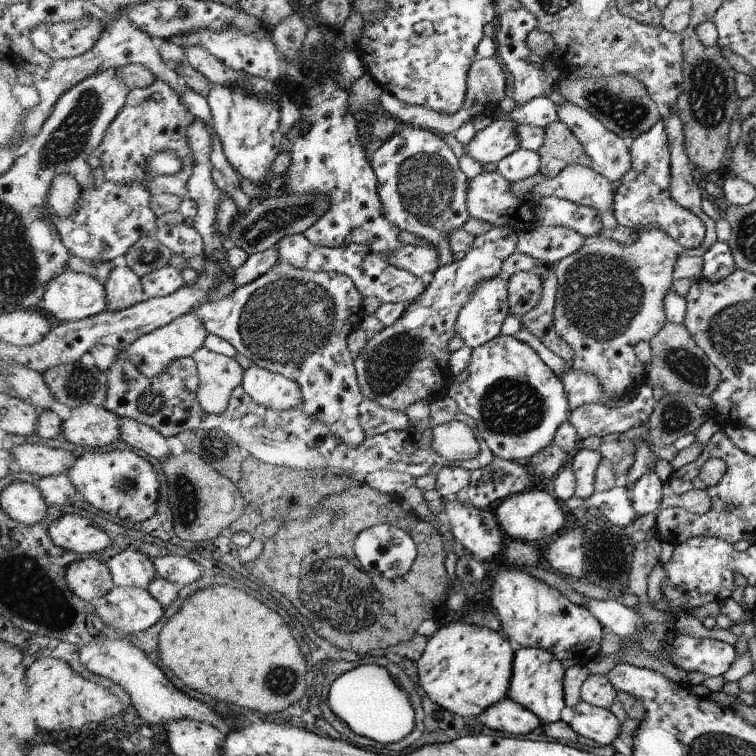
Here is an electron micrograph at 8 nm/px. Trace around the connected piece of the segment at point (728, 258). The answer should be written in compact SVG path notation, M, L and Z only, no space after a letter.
M717 240L710 249L703 254L703 266L701 275L711 281L729 276L737 267L733 260L733 255L727 242Z

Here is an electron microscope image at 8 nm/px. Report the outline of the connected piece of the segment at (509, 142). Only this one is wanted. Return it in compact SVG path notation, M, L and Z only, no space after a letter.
M508 118L494 119L490 126L476 133L470 144L465 146L466 152L480 165L499 163L521 149L518 126Z

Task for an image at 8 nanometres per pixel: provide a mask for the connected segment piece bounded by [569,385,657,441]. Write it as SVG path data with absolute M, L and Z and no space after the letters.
M643 385L642 388L636 390L634 399L626 406L611 409L600 404L586 404L572 410L569 416L569 424L576 430L580 441L584 441L591 436L602 439L611 433L624 433L636 425L646 425L656 404L653 389L649 385Z

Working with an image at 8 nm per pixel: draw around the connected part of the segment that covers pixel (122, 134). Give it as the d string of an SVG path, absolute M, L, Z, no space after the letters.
M158 79L157 82L147 88L134 88L131 92L126 107L117 120L110 126L106 134L104 143L97 149L95 155L102 161L102 168L105 171L105 177L110 181L117 182L132 182L134 178L143 179L147 173L147 160L160 151L172 149L178 151L185 160L185 170L178 175L171 175L170 177L157 177L154 181L149 183L150 191L156 195L164 195L171 193L181 198L188 198L189 183L193 179L194 170L196 168L196 156L193 152L192 144L190 144L189 129L191 125L197 122L197 117L190 111L188 105L183 101L183 96L178 89L170 85L167 81Z

